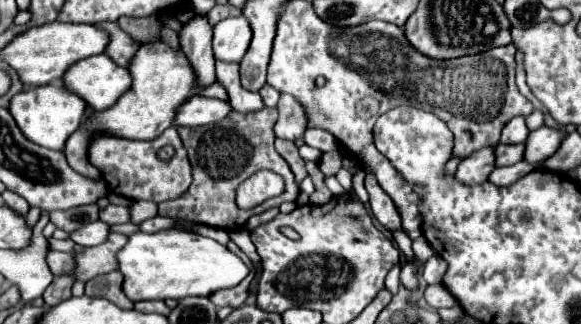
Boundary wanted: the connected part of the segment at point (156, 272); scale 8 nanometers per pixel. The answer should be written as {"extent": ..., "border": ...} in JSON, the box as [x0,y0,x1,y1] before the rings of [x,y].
{"extent":[117,229,249,301],"border":[[[165,229],[159,233],[135,233],[117,255],[123,275],[123,293],[131,301],[183,299],[191,295],[207,297],[217,289],[237,285],[249,269],[225,245],[183,229]]]}

